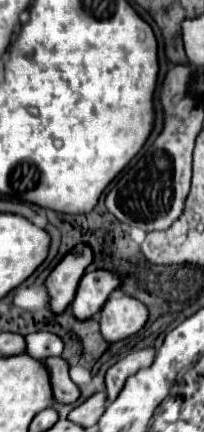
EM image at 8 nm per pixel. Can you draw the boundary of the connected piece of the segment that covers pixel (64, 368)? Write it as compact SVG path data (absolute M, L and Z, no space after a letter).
M48 357L46 365L50 369L54 399L60 403L74 403L80 397L80 389L68 375L68 363L62 357Z

